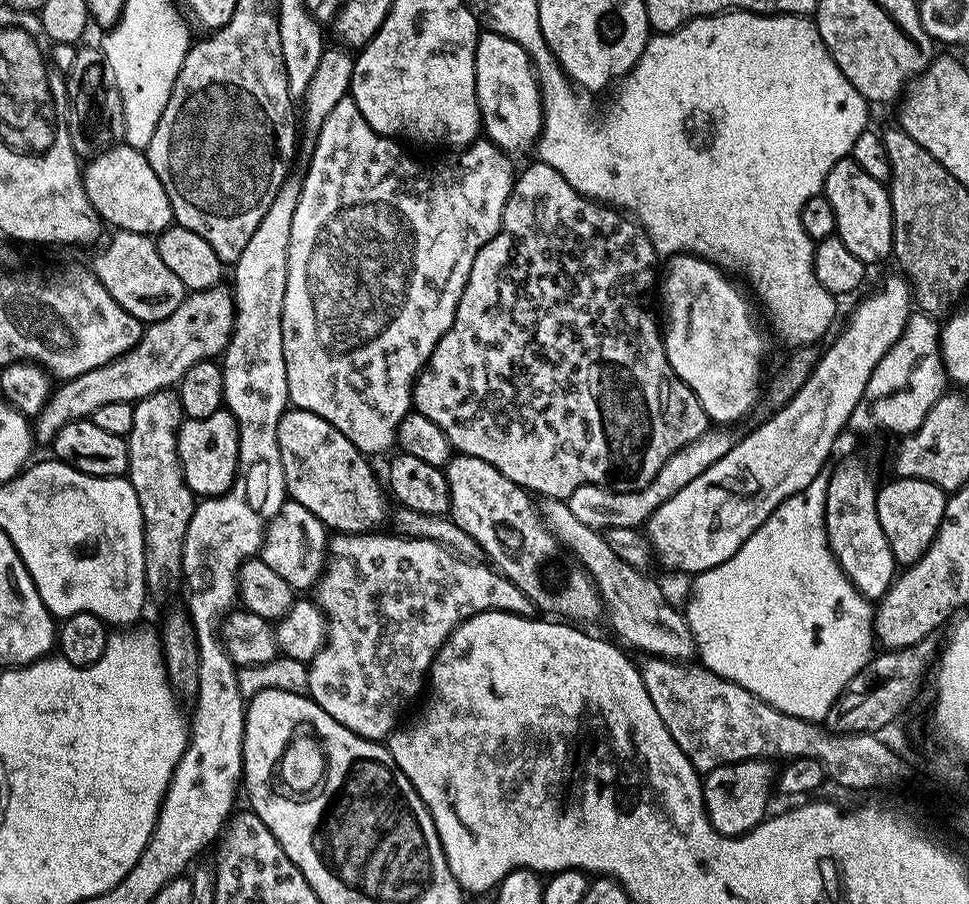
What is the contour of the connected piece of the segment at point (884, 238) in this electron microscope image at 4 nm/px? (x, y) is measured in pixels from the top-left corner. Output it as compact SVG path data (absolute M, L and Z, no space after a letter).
M845 158L837 162L834 170L826 174L826 182L822 195L834 206L836 219L836 235L846 242L846 250L854 254L866 266L872 266L884 260L892 253L892 214L889 189L885 185L874 182L858 162Z

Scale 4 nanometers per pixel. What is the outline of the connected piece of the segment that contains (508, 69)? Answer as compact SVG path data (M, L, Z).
M481 31L474 54L474 74L483 135L491 144L497 144L507 152L509 157L531 153L544 123L544 110L535 68L525 50L518 46L518 42L510 42L510 38L502 34Z

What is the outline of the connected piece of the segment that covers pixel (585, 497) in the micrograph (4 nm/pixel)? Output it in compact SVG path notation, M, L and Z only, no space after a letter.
M720 426L709 427L707 432L703 432L694 442L679 448L678 451L666 460L666 466L658 472L654 482L642 490L633 492L614 492L611 487L601 486L599 484L587 484L578 486L574 494L568 496L568 505L578 522L586 522L586 526L597 530L605 530L612 527L630 527L639 529L647 525L648 519L654 512L662 506L662 502L670 502L682 486L687 486L689 482L694 482L698 474L703 474L705 470L710 470L718 458L722 458L731 450L734 443L734 436L731 431L725 430Z

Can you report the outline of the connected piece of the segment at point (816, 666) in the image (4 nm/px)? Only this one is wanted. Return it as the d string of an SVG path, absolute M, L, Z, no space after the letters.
M822 474L814 482L810 482L810 486L806 486L806 490L786 498L786 502L779 504L774 510L774 514L770 514L770 518L766 518L766 522L762 522L762 526L758 526L758 530L754 530L754 534L750 534L750 538L746 538L746 542L742 542L742 546L738 550L738 554L734 554L734 558L726 558L726 562L722 562L722 566L714 566L705 572L695 573L693 580L696 581L692 584L692 593L688 596L688 608L686 607L690 634L696 643L696 656L703 667L709 668L714 674L718 674L746 690L750 690L750 694L762 698L762 702L774 706L774 710L782 710L782 714L790 714L794 718L813 722L823 721L827 717L841 694L848 689L848 683L872 661L874 649L878 644L876 632L872 629L873 601L868 600L854 587L828 545L828 535L824 525L827 489L828 476Z

